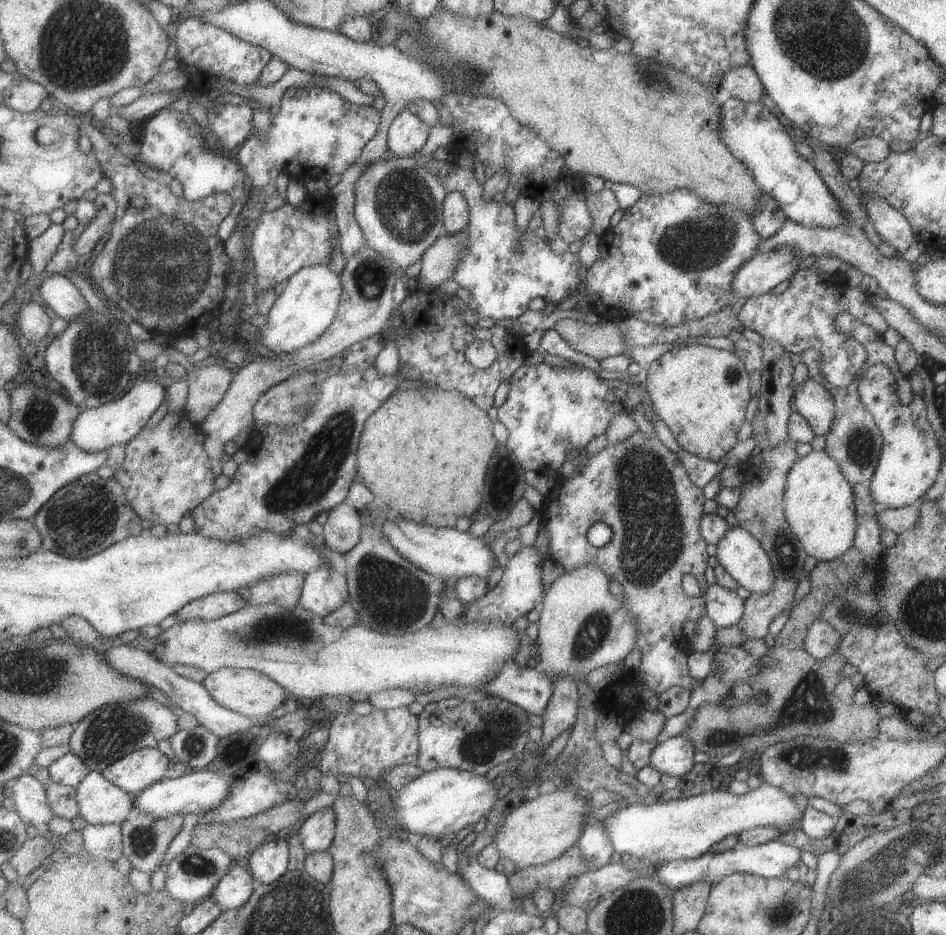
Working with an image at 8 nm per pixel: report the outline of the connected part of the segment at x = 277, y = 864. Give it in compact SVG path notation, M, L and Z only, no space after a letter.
M274 836L245 861L259 884L272 884L290 871L290 844Z

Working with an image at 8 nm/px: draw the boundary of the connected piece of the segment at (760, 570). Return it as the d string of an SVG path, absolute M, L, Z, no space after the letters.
M740 525L729 528L717 544L717 560L751 593L766 594L774 586L774 566L755 536Z

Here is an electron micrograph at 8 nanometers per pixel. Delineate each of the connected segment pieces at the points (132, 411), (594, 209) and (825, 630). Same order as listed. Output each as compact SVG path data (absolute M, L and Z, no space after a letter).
M157 379L140 382L124 398L83 411L76 421L72 442L86 452L102 452L116 445L126 446L150 424L167 398L168 390Z
M602 189L594 194L587 195L587 204L593 222L592 232L598 236L605 235L610 226L610 218L619 209L619 199L612 189Z
M820 618L816 619L808 629L804 643L806 650L814 658L828 658L832 654L837 654L839 635L832 628L832 624Z

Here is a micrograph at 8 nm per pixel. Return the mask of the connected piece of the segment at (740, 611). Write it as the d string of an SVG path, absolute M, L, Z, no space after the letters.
M718 583L708 586L704 597L707 615L712 618L718 629L734 626L744 614L745 601L736 592Z

